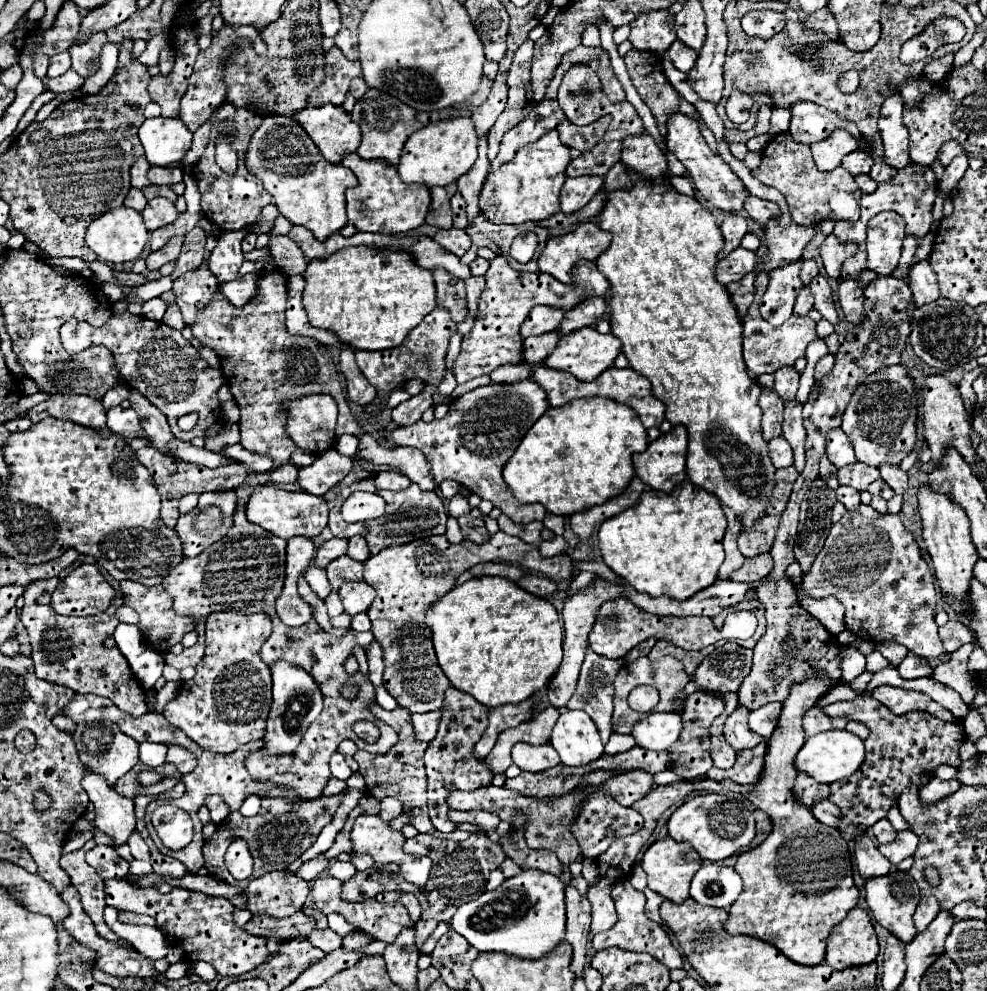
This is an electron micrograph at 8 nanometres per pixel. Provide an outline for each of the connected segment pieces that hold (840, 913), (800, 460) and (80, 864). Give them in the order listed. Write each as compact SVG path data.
M817 671L815 675L803 679L801 683L791 685L789 697L783 701L779 725L773 731L773 735L767 739L765 765L763 765L763 773L761 773L755 789L747 791L743 787L735 787L757 809L765 811L771 817L773 831L759 847L741 853L737 863L735 863L735 871L743 879L743 891L741 891L739 899L731 905L725 929L731 935L759 937L759 939L775 945L781 953L785 953L791 961L795 961L799 965L819 965L825 959L825 945L827 945L827 937L829 937L831 927L841 923L841 919L859 901L859 889L853 883L853 867L851 867L851 855L849 855L847 841L839 835L839 831L835 827L827 827L827 825L819 823L807 807L797 803L795 793L793 793L793 785L795 785L795 777L797 777L793 759L805 743L801 719L813 705L817 705L817 701L823 695L827 695L839 683L843 683L843 681L835 683L827 675L823 675L823 671Z
M797 401L785 403L785 417L783 417L783 437L793 447L795 455L795 469L801 473L805 467L805 427L801 417L801 405Z
M91 839L81 849L65 853L61 857L61 867L71 877L71 885L75 885L75 889L79 891L83 909L93 919L97 935L105 937L111 943L125 943L119 935L115 935L107 927L107 923L103 919L103 909L107 907L105 891L103 891L103 881L99 879L99 875L95 875L95 869L91 869L89 863L85 861L85 853L95 846L96 842Z

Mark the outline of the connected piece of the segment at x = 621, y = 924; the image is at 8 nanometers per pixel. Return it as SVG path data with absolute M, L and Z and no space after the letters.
M627 877L619 879L619 883L615 883L611 895L613 895L613 901L615 901L615 907L617 907L619 921L609 931L603 931L603 933L599 933L599 935L593 937L595 951L603 951L603 949L609 949L609 947L619 947L619 949L633 951L633 953L649 953L651 957L655 957L657 961L661 961L669 969L683 967L683 959L681 959L679 951L671 945L671 939L669 939L667 931L663 929L663 925L651 921L645 915L645 911L643 911L643 907L645 907L645 895L641 891L637 891L629 883Z

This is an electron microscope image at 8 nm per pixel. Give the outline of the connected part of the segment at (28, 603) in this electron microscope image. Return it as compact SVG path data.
M63 573L59 577L53 579L39 579L27 585L23 597L25 597L25 607L21 613L21 621L29 633L29 641L33 647L33 663L35 663L35 673L39 679L45 679L49 683L59 683L63 687L73 689L75 693L95 693L101 697L111 699L121 711L129 713L129 715L143 715L147 713L147 703L145 703L145 693L139 681L133 681L133 671L127 663L127 659L121 655L121 651L117 647L105 647L103 641L107 637L113 635L115 627L119 625L119 619L115 617L117 605L113 603L107 611L103 611L103 615L95 615L91 619L87 617L63 617L63 615L55 615L53 607L51 607L51 585L57 585L59 579L63 577Z

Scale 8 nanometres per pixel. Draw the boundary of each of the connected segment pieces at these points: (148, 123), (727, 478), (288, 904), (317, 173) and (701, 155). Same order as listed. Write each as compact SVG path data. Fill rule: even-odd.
M145 119L139 127L139 139L145 149L145 157L151 165L169 165L181 161L191 149L193 133L181 119Z
M629 171L629 177L633 181L633 187L631 191L613 191L607 195L607 201L605 201L605 207L601 209L601 221L599 221L599 227L603 231L609 231L613 235L613 241L611 241L611 247L607 251L603 251L603 255L599 255L599 259L595 261L597 269L607 277L609 285L611 285L611 301L609 301L609 323L611 323L611 333L615 337L621 339L623 343L623 353L629 361L629 367L635 369L637 373L645 375L651 385L653 385L653 395L665 403L665 417L673 423L673 425L685 425L687 427L687 433L689 433L689 453L687 453L687 477L703 487L705 491L717 495L717 499L733 509L739 517L741 517L741 525L743 529L751 529L759 517L765 513L765 507L767 507L767 501L773 493L773 487L775 487L775 481L773 481L773 475L775 475L775 467L771 463L771 457L767 455L767 443L763 441L761 437L761 407L759 407L759 395L761 395L761 387L753 383L753 379L749 377L747 373L747 367L745 367L745 361L743 361L743 355L741 355L741 319L735 311L735 305L731 303L731 295L727 295L727 289L717 283L715 279L715 265L719 261L717 257L717 251L723 247L723 237L721 237L721 229L719 225L715 223L715 217L711 215L711 211L701 205L695 197L687 197L687 195L681 195L675 187L665 187L665 185L659 185L659 183L653 183L653 179L645 179L641 177L639 173L635 171Z
M275 871L251 881L247 895L251 895L247 909L253 915L269 913L273 917L291 917L305 905L309 883L297 879L291 871Z
M269 115L267 119L263 119L261 127L251 137L251 145L249 145L249 153L247 153L247 169L263 181L265 189L271 193L273 203L277 205L281 215L285 215L293 225L307 227L315 235L315 239L325 241L327 237L331 237L333 233L337 233L339 229L343 229L347 225L345 191L359 183L357 177L343 165L327 163L323 159L323 155L319 155L319 149L315 147L311 137L303 129L299 129L299 125L293 123L291 117Z
M675 113L671 115L669 123L667 123L667 147L677 155L677 159L685 165L687 173L691 175L693 179L693 185L695 189L701 193L701 197L711 205L711 207L717 207L717 209L723 209L723 211L731 211L731 213L737 213L743 209L743 203L745 199L749 197L749 191L747 187L743 185L743 181L731 171L731 167L727 167L727 163L719 157L719 153L713 153L709 149L709 145L705 143L703 135L699 133L699 125L695 119L687 117L687 115L681 115L681 113Z

